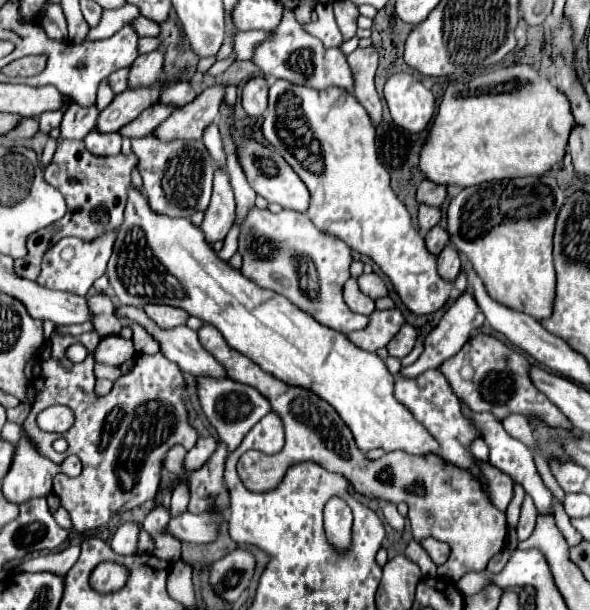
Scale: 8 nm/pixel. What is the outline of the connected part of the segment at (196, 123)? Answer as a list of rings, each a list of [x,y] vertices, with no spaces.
[[[225,86],[207,88],[191,104],[175,110],[171,118],[167,118],[167,122],[161,122],[155,128],[153,134],[161,134],[161,142],[169,142],[175,138],[199,140],[207,124],[211,124],[217,118],[219,102],[223,94],[225,94]]]

